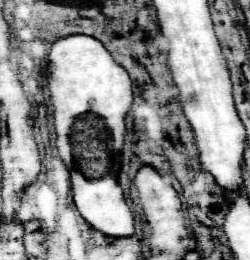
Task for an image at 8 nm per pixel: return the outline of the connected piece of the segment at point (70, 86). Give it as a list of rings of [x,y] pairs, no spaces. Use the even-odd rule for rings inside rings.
[[[70,35],[52,43],[52,51],[48,55],[48,91],[54,107],[54,127],[58,133],[58,141],[64,137],[70,141],[70,157],[66,157],[70,175],[72,175],[72,195],[80,215],[98,231],[110,237],[126,237],[134,235],[134,219],[126,205],[122,187],[112,171],[118,169],[118,159],[124,147],[124,117],[134,99],[134,85],[128,71],[114,61],[110,51],[102,45],[102,41],[90,35]]]

